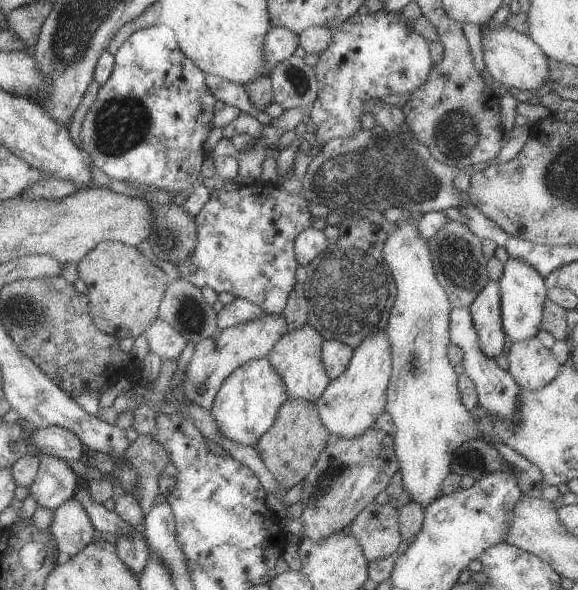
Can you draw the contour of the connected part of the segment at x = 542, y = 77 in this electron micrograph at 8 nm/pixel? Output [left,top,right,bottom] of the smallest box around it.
[480,23,549,92]

